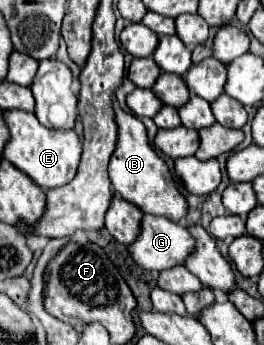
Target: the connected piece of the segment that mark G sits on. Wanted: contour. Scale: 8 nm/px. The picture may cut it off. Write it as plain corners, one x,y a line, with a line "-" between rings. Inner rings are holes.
144,215
142,219
142,231
140,237
136,239
136,243
130,245
130,255
132,259
146,271
166,271
170,267
178,267
184,265
186,259
194,253
196,249
196,241
190,235
190,231
180,225
180,223
172,223
166,217
154,217
154,215

